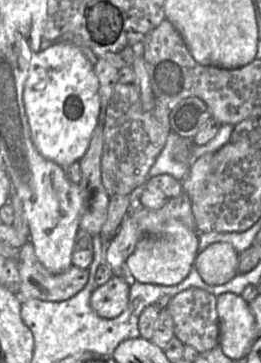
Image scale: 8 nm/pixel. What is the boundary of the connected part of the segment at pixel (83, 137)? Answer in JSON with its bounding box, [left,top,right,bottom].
[23,42,100,168]

